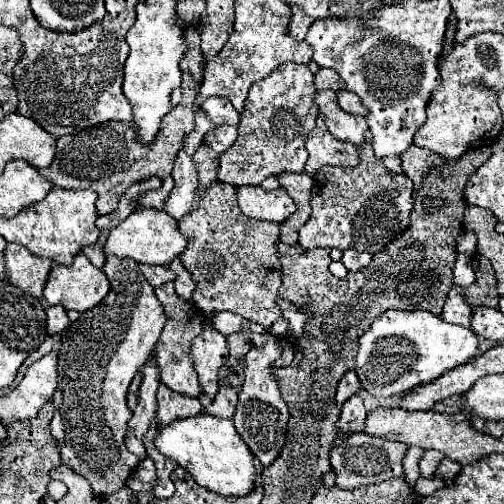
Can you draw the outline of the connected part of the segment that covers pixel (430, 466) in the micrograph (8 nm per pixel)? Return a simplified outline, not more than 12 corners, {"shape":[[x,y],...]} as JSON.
{"shape":[[425,451],[419,461],[421,475],[433,477],[445,455],[441,451]]}

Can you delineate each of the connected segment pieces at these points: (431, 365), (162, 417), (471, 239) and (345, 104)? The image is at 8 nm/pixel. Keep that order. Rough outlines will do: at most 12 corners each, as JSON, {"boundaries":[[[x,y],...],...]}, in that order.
{"boundaries":[[[385,311],[359,339],[373,397],[405,393],[477,353],[429,311]],[[163,383],[157,419],[173,423],[201,413],[199,399],[177,395]],[[463,231],[457,237],[457,251],[473,255],[477,235]],[[349,91],[337,93],[343,111],[365,117],[365,105]]]}

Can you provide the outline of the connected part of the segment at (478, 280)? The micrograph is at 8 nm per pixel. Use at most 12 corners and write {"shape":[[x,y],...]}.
{"shape":[[473,255],[473,285],[463,291],[471,307],[499,305],[493,267],[483,255]]}

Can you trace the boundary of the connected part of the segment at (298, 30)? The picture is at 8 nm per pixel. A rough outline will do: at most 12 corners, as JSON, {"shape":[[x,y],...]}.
{"shape":[[293,7],[289,27],[293,39],[303,41],[313,19]]}

